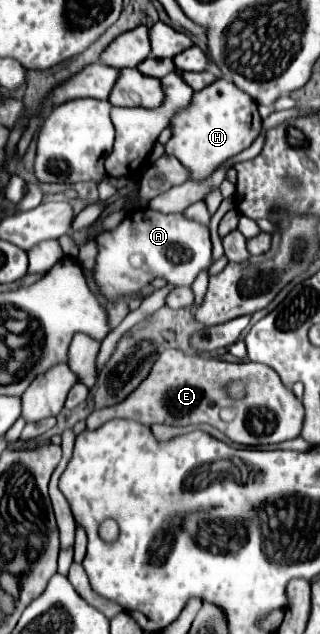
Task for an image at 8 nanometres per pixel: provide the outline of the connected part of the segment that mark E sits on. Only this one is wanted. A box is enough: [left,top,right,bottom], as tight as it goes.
[86,350,304,446]

